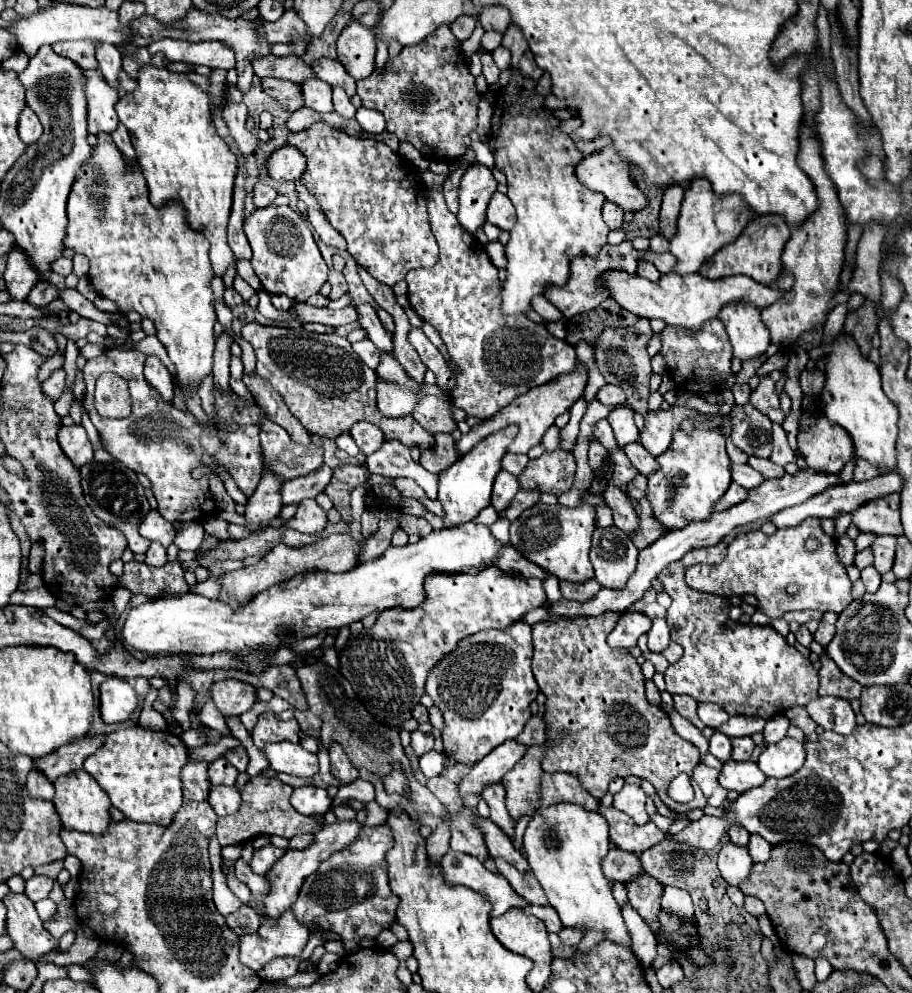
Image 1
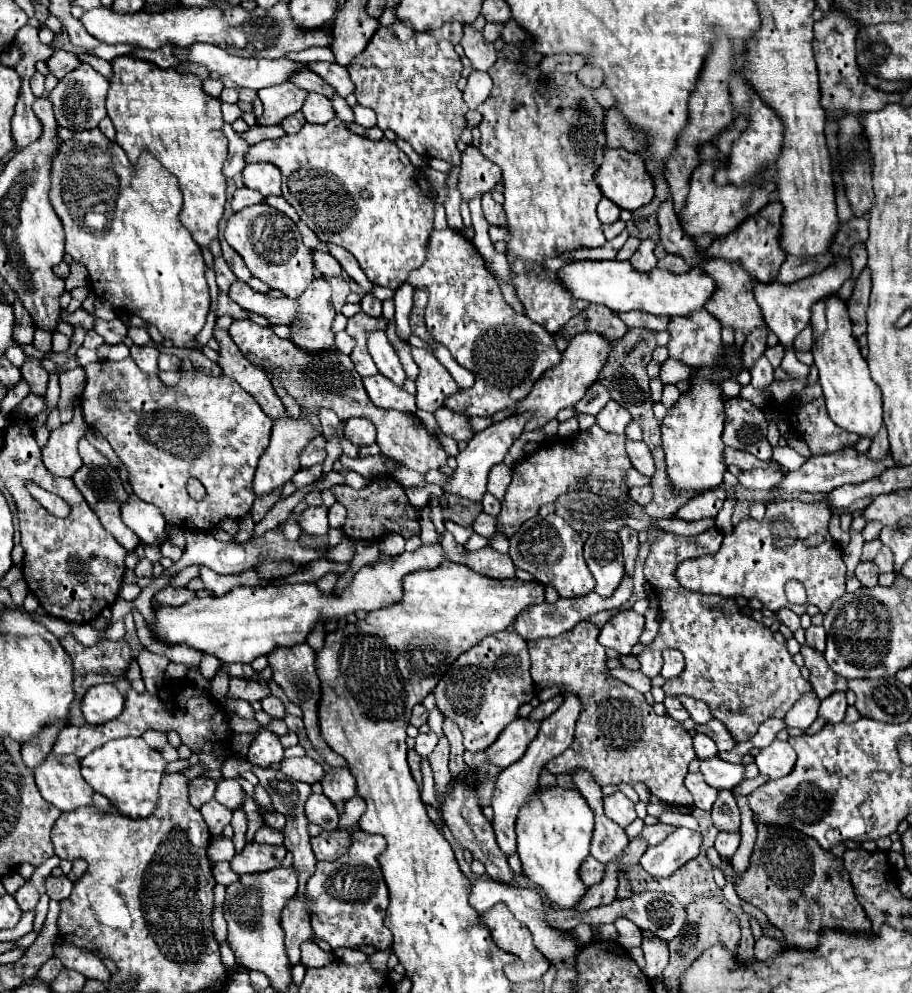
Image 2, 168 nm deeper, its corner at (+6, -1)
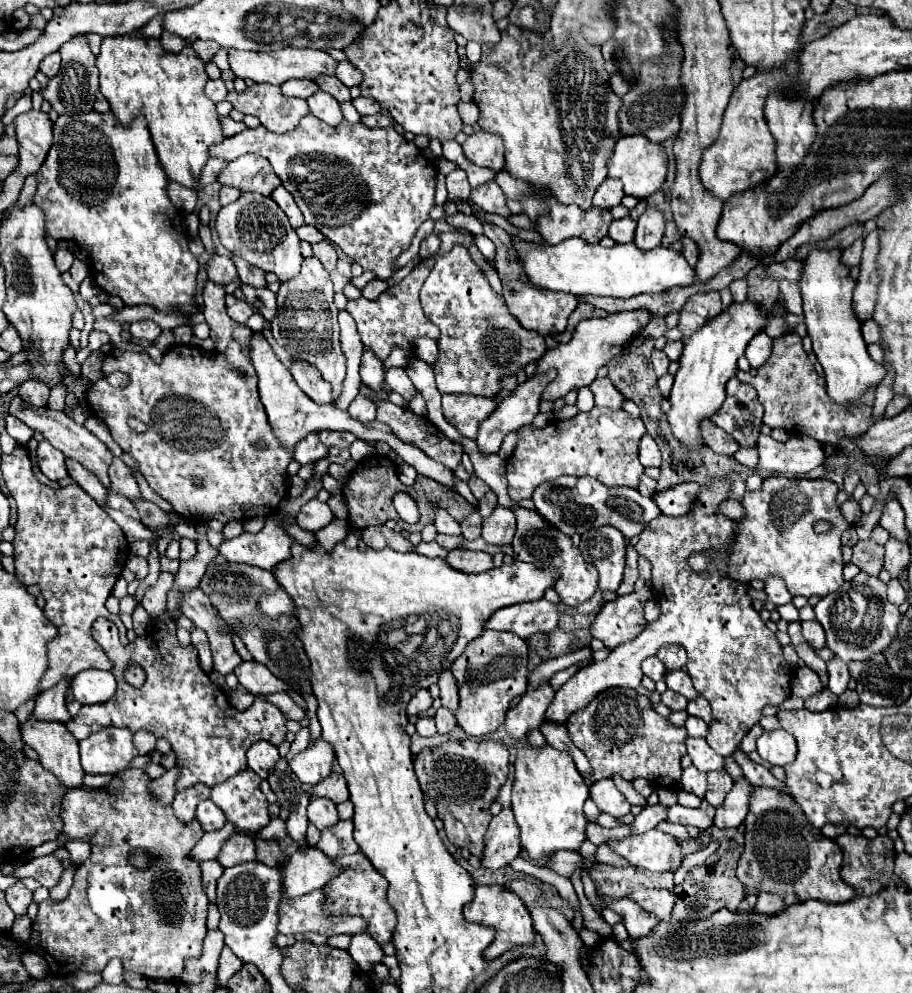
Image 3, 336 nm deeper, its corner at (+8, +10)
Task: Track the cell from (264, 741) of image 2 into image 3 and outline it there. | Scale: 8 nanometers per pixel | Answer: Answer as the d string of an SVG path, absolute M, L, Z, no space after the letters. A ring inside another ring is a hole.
M259 740L247 750L247 760L249 760L249 768L253 772L257 772L261 778L267 778L269 770L279 760L279 750L275 744L271 744L267 740Z

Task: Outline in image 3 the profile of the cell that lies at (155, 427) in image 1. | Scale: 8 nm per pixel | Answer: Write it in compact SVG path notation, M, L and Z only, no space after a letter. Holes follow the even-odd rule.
M235 341L229 343L225 356L195 346L175 346L165 352L161 364L155 364L145 352L111 350L103 358L103 376L87 390L87 404L91 406L93 416L107 424L113 440L123 448L123 452L135 458L139 472L145 476L151 490L167 500L181 518L189 522L219 520L227 524L231 520L269 516L285 498L285 470L293 456L287 456L287 452L279 448L275 436L271 436L257 383L258 377L249 355ZM115 370L129 374L131 380L125 388L113 388L107 382L107 374ZM129 416L145 422L147 432L137 434L131 430ZM259 440L265 448L255 446ZM191 476L203 478L203 486L197 488L191 482Z

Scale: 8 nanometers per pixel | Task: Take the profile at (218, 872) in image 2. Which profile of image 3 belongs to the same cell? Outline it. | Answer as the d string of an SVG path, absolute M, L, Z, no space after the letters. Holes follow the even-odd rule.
M207 860L207 862L203 862L203 886L207 888L209 900L215 900L215 886L217 886L217 880L221 878L223 870L225 870L225 868L223 868L217 860Z

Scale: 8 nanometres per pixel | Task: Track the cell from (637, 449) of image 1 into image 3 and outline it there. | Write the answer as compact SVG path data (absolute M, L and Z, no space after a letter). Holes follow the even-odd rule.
M645 434L639 442L639 460L643 466L659 466L661 464L661 452L649 434Z

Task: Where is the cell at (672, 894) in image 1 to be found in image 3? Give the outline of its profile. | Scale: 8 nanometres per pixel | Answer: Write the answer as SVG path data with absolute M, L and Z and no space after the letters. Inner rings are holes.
M645 888L639 892L631 892L629 898L637 902L645 912L655 914L659 920L669 920L673 904L675 904L673 892L663 888Z

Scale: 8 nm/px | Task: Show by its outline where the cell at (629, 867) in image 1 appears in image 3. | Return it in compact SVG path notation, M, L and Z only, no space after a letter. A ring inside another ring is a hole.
M555 852L555 856L551 856L551 864L547 864L547 868L555 870L557 874L571 878L571 874L575 870L583 870L587 864L583 862L583 856L579 852Z

